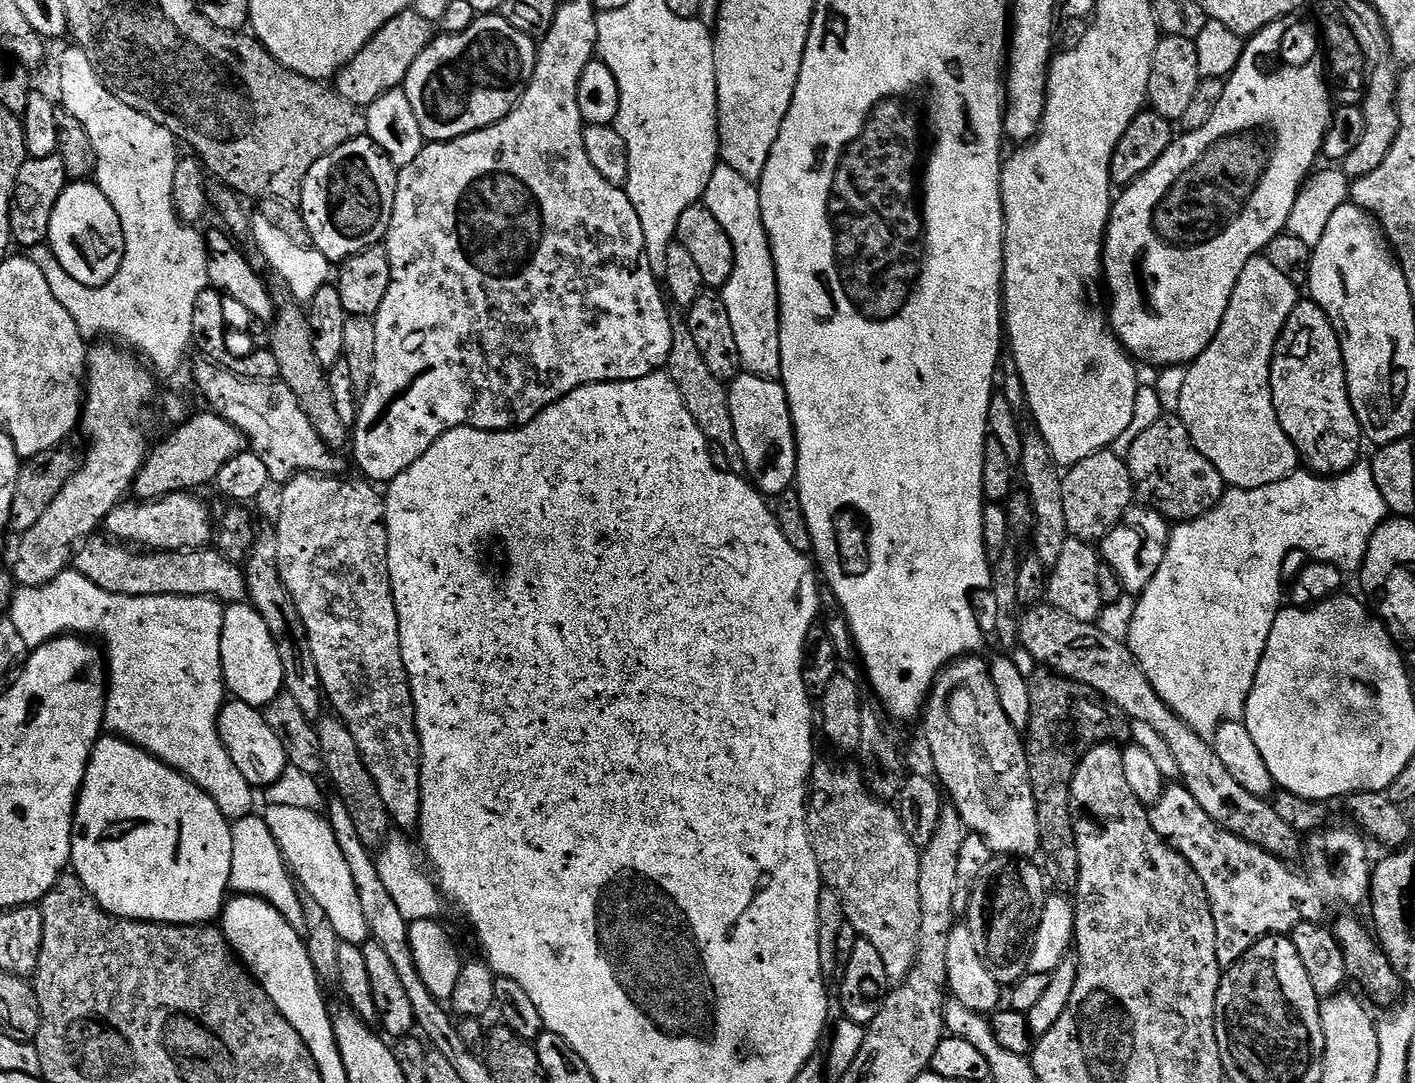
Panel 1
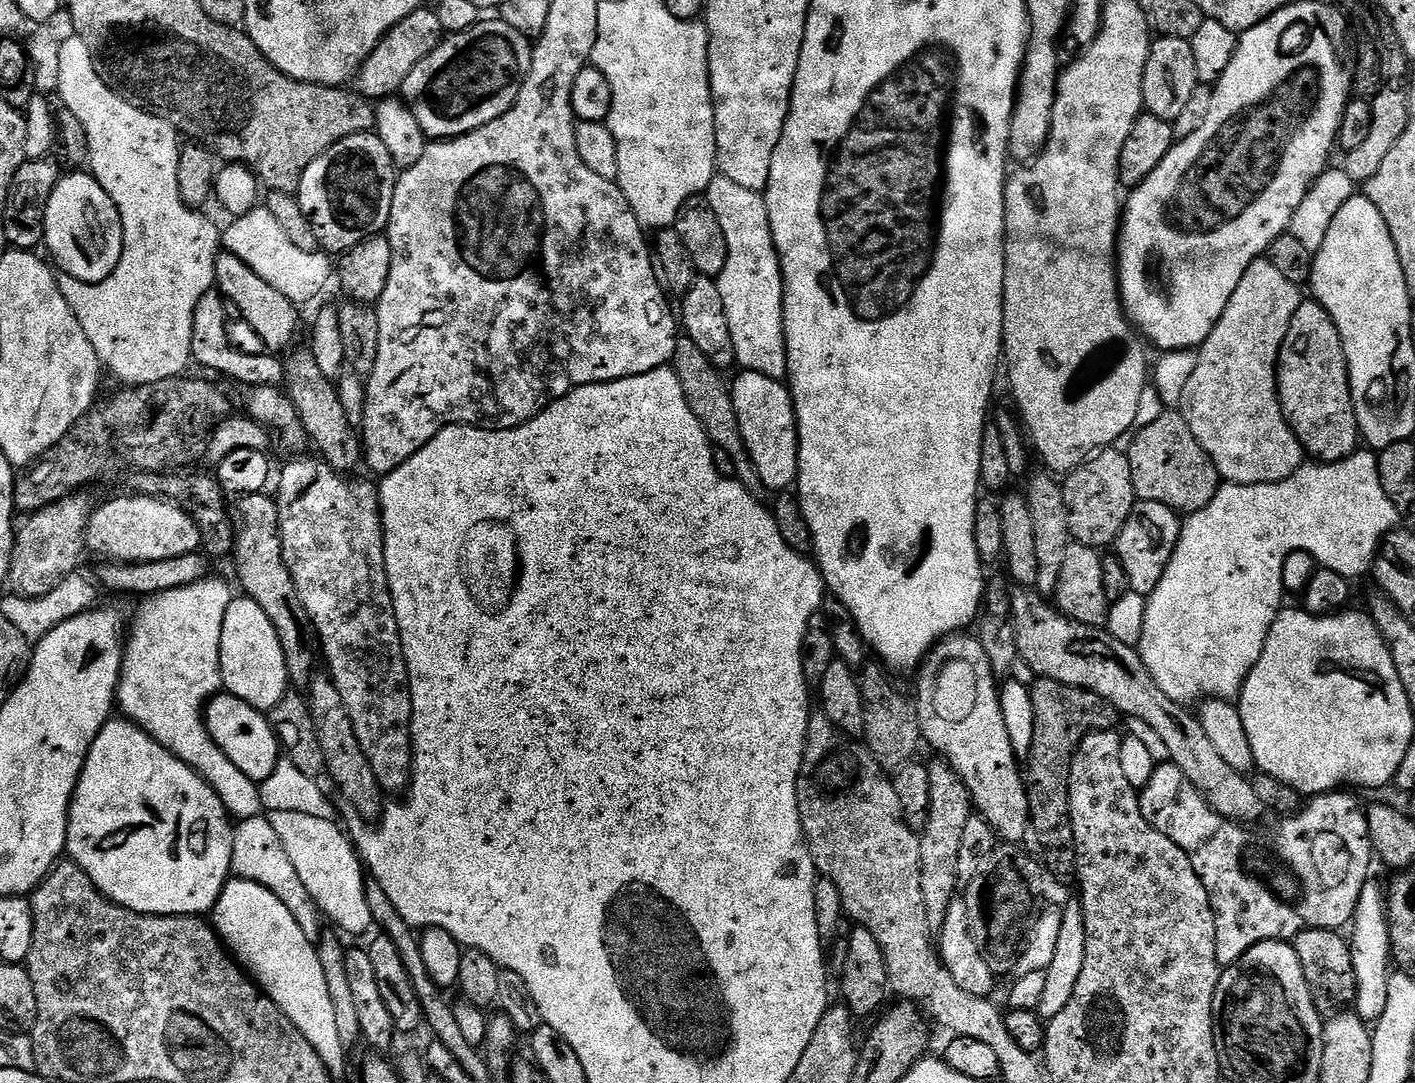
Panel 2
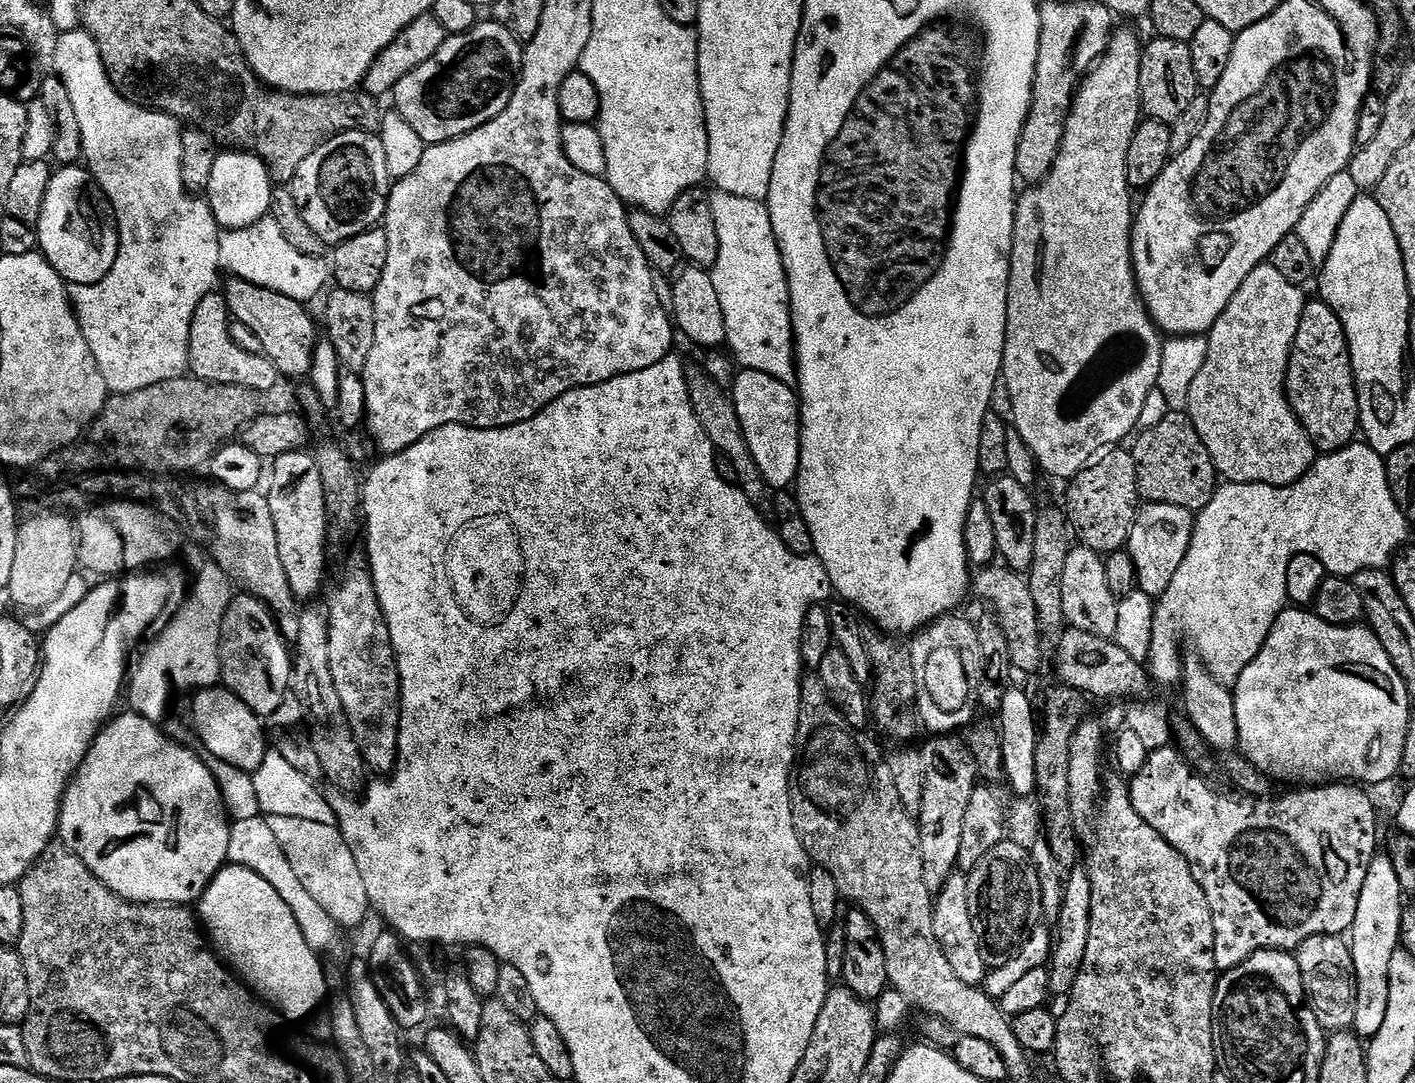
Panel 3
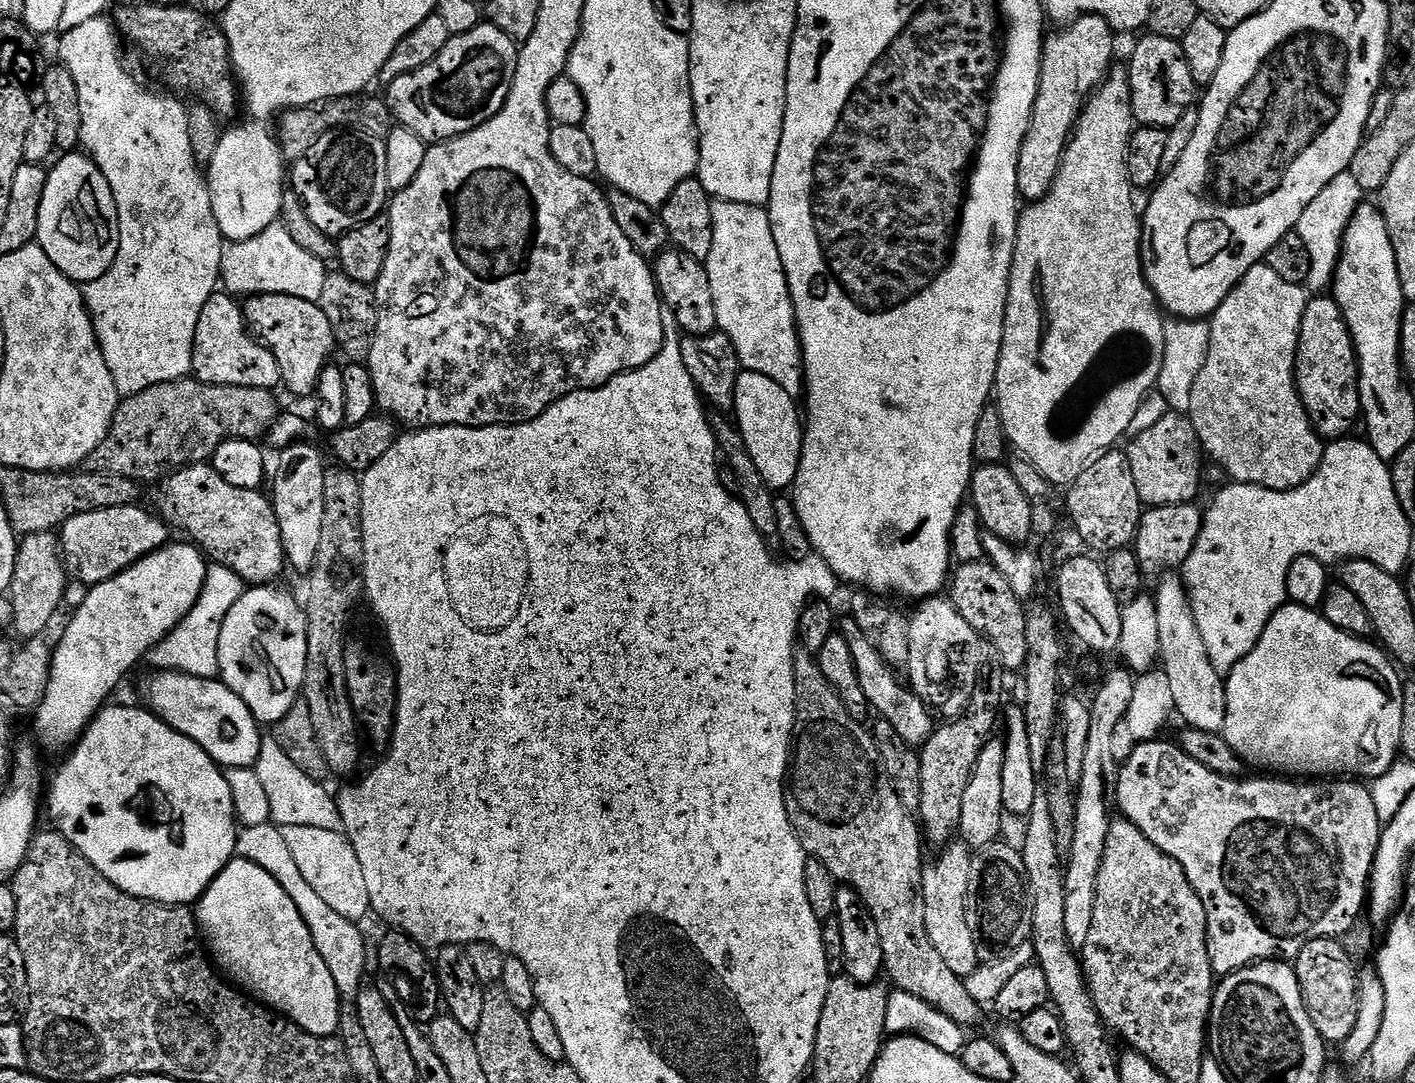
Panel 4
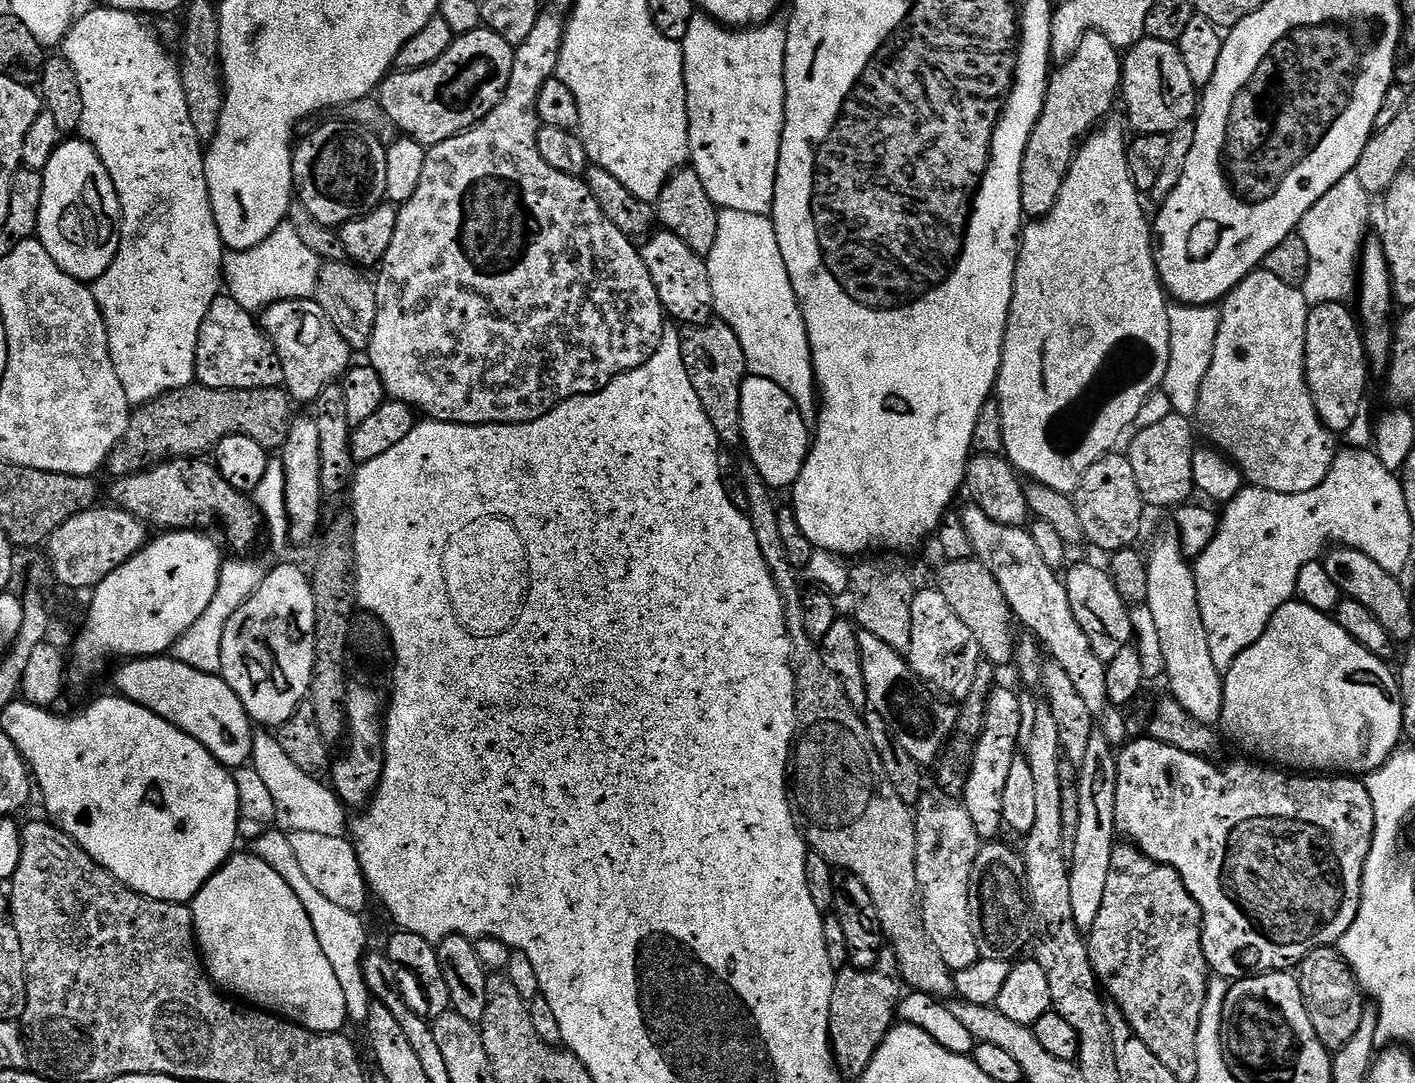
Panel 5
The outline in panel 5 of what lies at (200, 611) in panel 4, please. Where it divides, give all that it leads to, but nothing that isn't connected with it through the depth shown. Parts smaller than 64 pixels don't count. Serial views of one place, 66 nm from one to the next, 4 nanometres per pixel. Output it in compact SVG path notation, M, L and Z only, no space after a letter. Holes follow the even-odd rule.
M232 558L225 563L218 578L218 590L206 606L206 611L182 638L172 647L170 653L172 659L178 662L186 662L186 666L194 666L194 670L219 673L222 666L222 634L226 630L226 622L234 618L243 601L249 600L256 593L258 586L262 586L266 575L266 567L260 560L244 560L248 558Z

